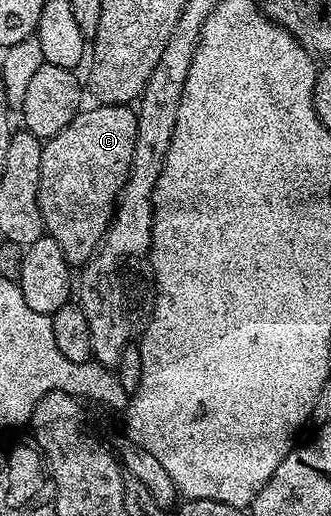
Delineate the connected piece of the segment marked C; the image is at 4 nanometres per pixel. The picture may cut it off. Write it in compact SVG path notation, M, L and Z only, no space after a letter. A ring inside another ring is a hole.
M98 103L97 108L86 107L76 118L67 122L59 134L44 141L41 146L43 166L39 174L39 210L45 223L45 231L63 250L65 260L71 266L84 266L105 237L109 223L113 221L113 210L117 206L117 195L129 177L131 154L135 150L137 113L127 104Z

